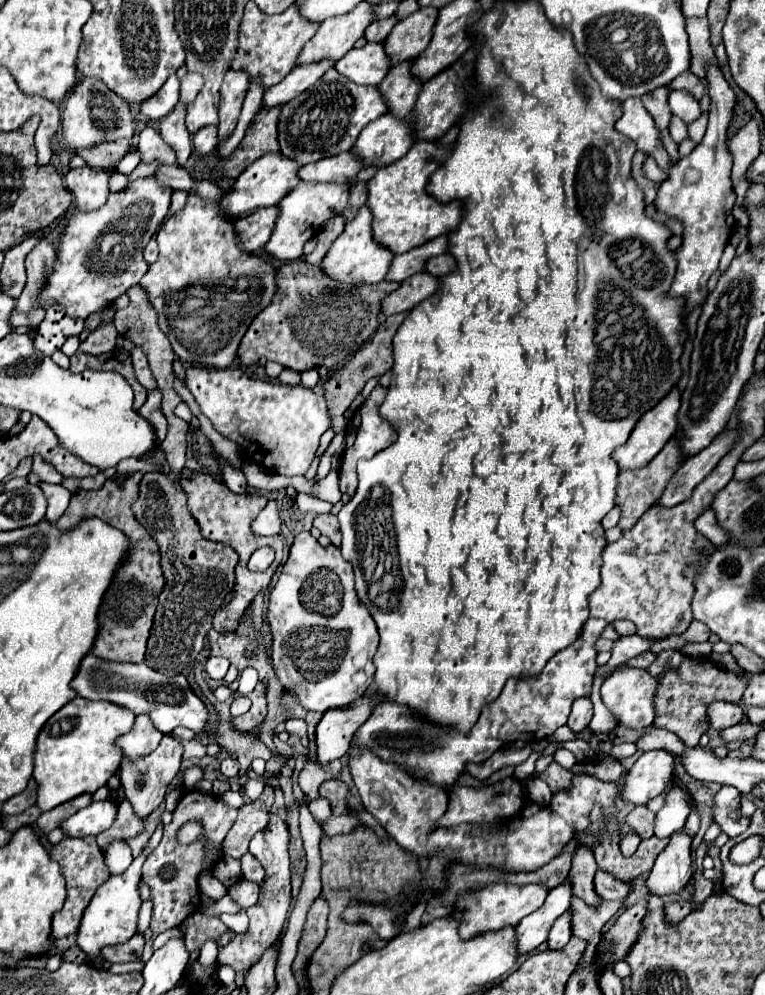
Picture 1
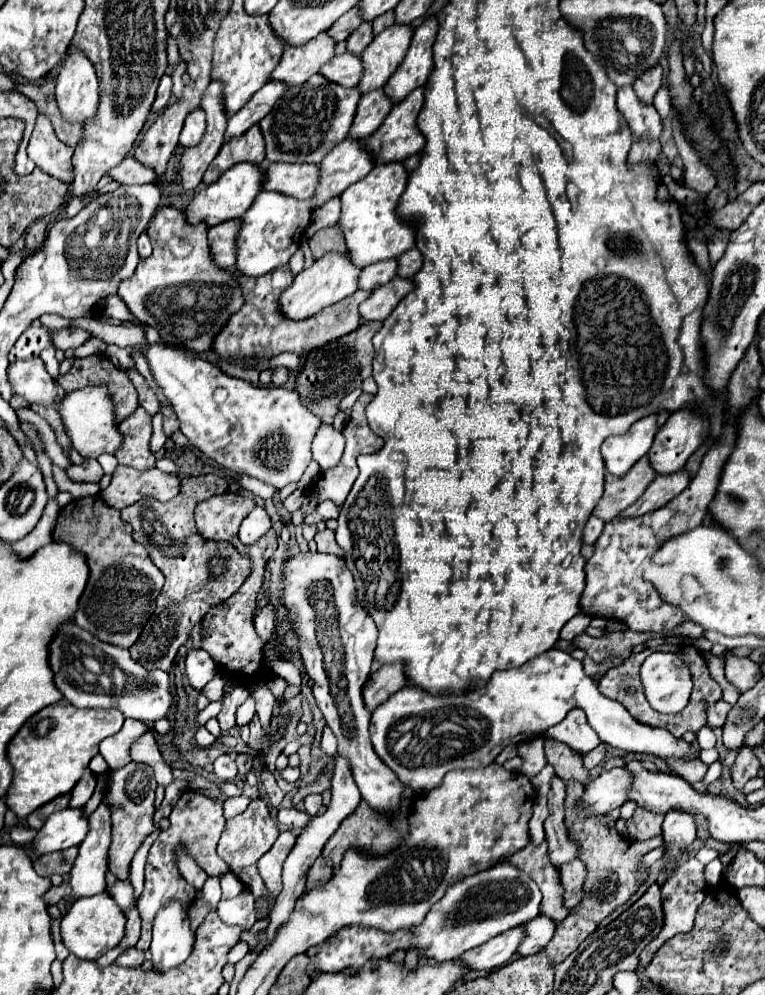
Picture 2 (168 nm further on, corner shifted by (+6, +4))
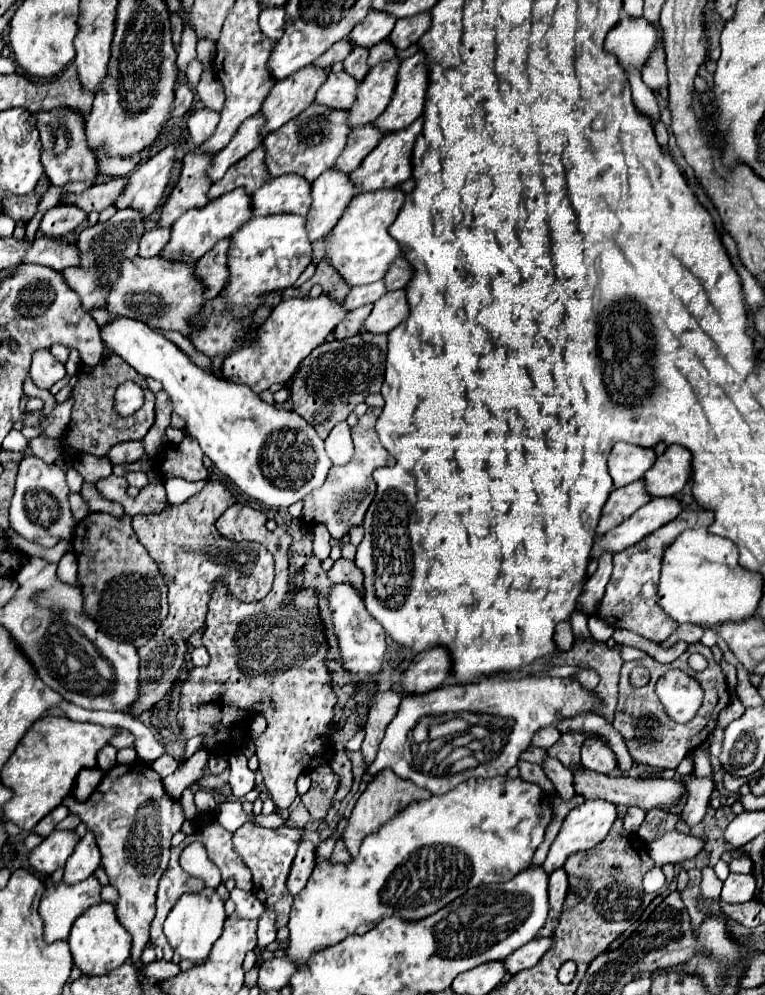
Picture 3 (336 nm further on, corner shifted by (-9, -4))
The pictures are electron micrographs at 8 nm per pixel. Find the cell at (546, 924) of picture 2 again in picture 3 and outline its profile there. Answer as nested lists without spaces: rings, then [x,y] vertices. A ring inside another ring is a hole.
[[[536,938],[528,944],[524,944],[520,950],[512,952],[504,964],[506,964],[506,970],[510,974],[516,974],[520,970],[526,970],[526,968],[532,968],[540,962],[540,958],[552,948],[552,938]]]

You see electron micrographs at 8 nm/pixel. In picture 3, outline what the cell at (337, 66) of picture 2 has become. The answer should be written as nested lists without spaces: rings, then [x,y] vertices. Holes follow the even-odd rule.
[[[346,70],[340,72],[330,72],[328,80],[320,86],[316,94],[316,102],[326,104],[328,108],[342,108],[350,110],[352,102],[356,102],[356,90],[360,82],[350,78]]]

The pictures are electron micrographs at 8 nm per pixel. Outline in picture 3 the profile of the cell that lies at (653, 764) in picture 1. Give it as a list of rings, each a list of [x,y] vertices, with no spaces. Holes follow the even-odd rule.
[[[586,800],[582,806],[576,806],[574,810],[570,810],[562,828],[560,828],[560,832],[558,832],[558,836],[556,836],[556,840],[550,846],[548,858],[544,862],[544,870],[550,874],[556,868],[564,866],[566,858],[572,852],[580,852],[580,850],[584,852],[584,850],[590,850],[596,844],[600,844],[606,838],[606,834],[610,832],[616,818],[618,818],[618,808],[616,808],[616,804],[612,804],[608,800]]]

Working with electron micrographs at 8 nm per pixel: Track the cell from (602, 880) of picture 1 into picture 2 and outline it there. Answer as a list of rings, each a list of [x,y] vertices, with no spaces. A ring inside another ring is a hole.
[[[571,860],[557,866],[557,872],[565,896],[563,904],[565,908],[573,908],[581,900],[581,882],[585,880],[585,866],[579,860]]]

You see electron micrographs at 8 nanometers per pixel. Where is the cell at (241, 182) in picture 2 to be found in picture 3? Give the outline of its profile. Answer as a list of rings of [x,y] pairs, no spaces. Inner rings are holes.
[[[232,190],[212,202],[208,202],[202,208],[194,208],[188,210],[186,214],[182,214],[174,224],[172,224],[172,236],[170,242],[166,244],[166,248],[162,250],[160,256],[168,258],[168,260],[198,260],[200,256],[204,256],[208,250],[212,250],[212,246],[222,240],[222,238],[230,238],[238,226],[244,226],[244,222],[248,222],[254,214],[252,214],[252,198],[246,190]]]

